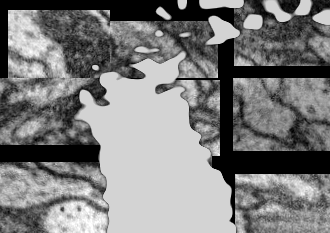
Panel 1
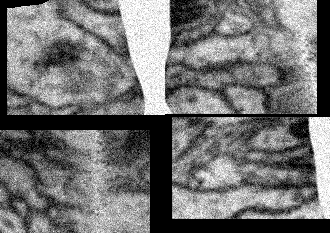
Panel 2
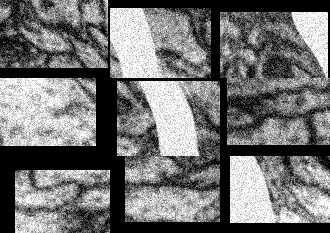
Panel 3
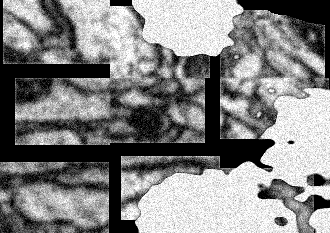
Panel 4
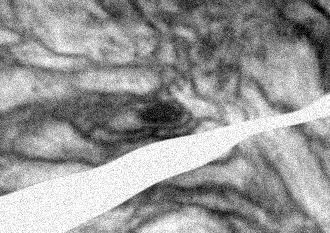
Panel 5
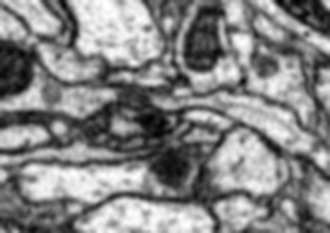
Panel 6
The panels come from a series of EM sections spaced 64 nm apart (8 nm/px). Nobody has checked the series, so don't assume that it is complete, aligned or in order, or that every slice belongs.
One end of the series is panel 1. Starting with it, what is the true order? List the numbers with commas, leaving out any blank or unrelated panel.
1, 2, 5, 3, 4, 6

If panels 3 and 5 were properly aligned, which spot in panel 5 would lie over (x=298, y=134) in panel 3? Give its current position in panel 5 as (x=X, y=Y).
(x=224, y=230)

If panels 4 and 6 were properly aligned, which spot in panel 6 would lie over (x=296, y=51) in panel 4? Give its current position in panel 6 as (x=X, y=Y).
(x=289, y=27)

